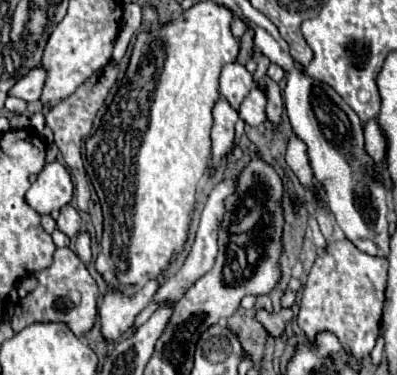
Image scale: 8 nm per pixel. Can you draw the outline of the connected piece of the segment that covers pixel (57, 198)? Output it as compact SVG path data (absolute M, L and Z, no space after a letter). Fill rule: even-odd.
M49 162L37 174L37 180L31 184L25 194L27 204L39 214L51 214L61 206L67 206L73 198L75 186L69 170L61 162Z

